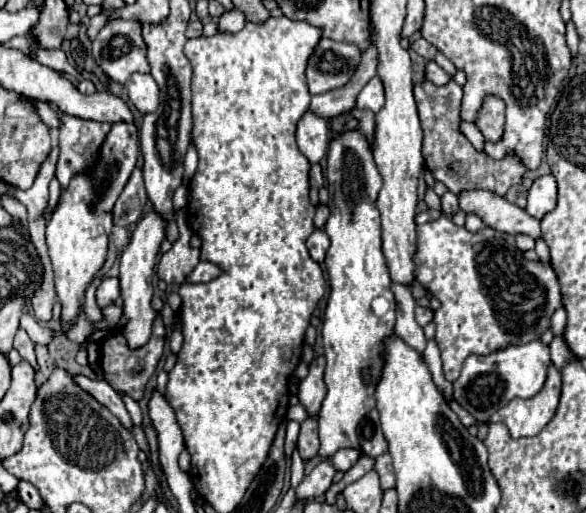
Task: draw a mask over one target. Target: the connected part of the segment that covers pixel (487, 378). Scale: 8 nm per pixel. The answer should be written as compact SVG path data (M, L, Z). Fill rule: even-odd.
M541 341L505 347L485 357L469 355L463 363L459 379L453 383L455 401L461 407L465 407L479 423L485 423L497 409L505 407L511 399L515 397L529 399L537 395L545 383L549 363L551 363L549 347L543 345Z

